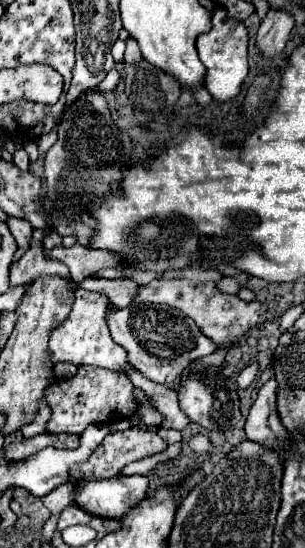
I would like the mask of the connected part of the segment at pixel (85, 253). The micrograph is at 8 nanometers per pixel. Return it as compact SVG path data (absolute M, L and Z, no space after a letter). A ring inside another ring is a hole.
M72 245L72 247L54 247L48 253L48 259L60 261L68 265L72 281L80 283L82 279L90 277L92 273L106 269L106 267L120 267L120 261L116 261L114 253L104 253L100 249L88 249L82 245Z

